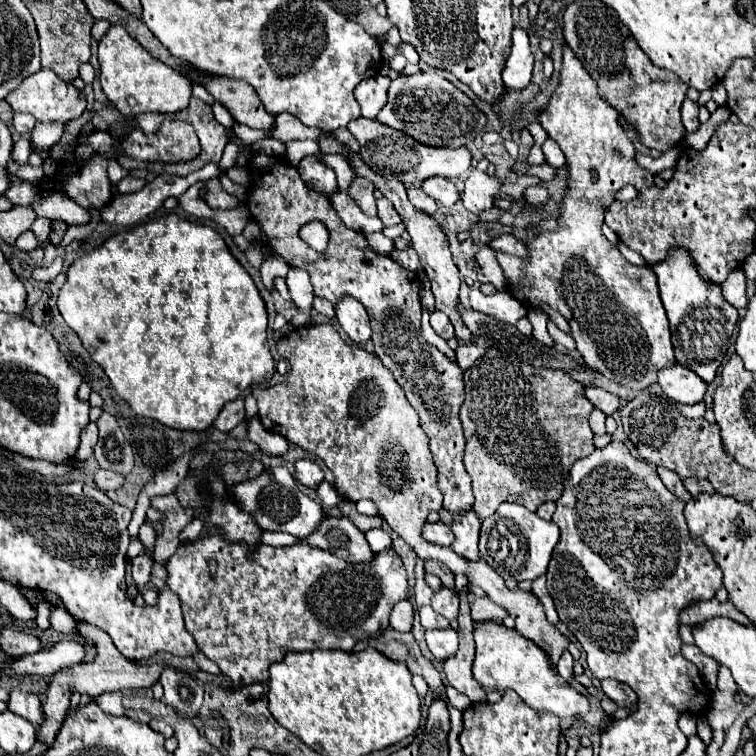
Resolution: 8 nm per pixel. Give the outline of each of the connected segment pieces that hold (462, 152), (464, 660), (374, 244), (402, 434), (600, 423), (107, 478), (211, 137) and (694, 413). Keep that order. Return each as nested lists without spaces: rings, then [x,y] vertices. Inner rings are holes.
[[[357,118],[355,122],[349,122],[347,128],[357,138],[357,142],[361,144],[361,150],[359,150],[361,160],[371,170],[375,170],[377,174],[383,174],[383,176],[391,174],[391,176],[399,178],[405,186],[417,186],[429,176],[457,178],[463,172],[467,172],[471,168],[471,162],[473,162],[473,154],[465,146],[461,146],[461,148],[425,146],[425,144],[417,142],[415,138],[411,138],[409,134],[405,134],[401,130],[395,130],[391,126],[379,124],[375,120]]]
[[[463,590],[461,606],[459,606],[459,630],[457,630],[459,654],[447,658],[447,662],[443,662],[443,668],[449,684],[477,704],[485,700],[485,690],[479,686],[479,682],[475,682],[471,672],[473,658],[475,658],[475,642],[473,642],[473,620],[469,616],[469,602],[465,594],[467,590]]]
[[[375,232],[375,234],[367,234],[367,242],[369,246],[379,252],[379,254],[391,254],[391,250],[395,248],[393,240],[387,238],[383,232]]]
[[[331,324],[293,328],[277,348],[289,360],[291,372],[281,384],[253,390],[263,426],[319,456],[335,474],[335,488],[343,498],[351,502],[369,498],[377,506],[379,516],[419,558],[443,562],[451,572],[463,574],[471,584],[481,586],[495,604],[513,616],[517,632],[547,650],[551,660],[557,662],[571,640],[547,622],[543,606],[533,592],[509,590],[505,580],[483,560],[459,558],[451,548],[431,544],[421,536],[427,514],[443,508],[443,494],[437,486],[429,438],[419,424],[417,410],[407,402],[391,370],[375,354],[343,342]]]
[[[593,410],[591,412],[591,416],[589,416],[589,424],[591,424],[591,430],[595,432],[595,434],[601,434],[601,436],[605,436],[607,432],[605,432],[605,414],[601,412],[601,410]]]
[[[97,470],[95,482],[101,490],[117,490],[125,484],[125,474],[115,472],[115,470]]]
[[[193,98],[189,102],[189,106],[183,110],[183,120],[187,120],[189,124],[193,124],[199,140],[201,140],[201,154],[191,160],[191,162],[181,162],[181,164],[173,164],[173,166],[165,166],[165,164],[145,164],[145,162],[137,162],[129,156],[125,156],[121,150],[117,152],[117,162],[121,164],[121,168],[131,170],[131,168],[147,168],[151,172],[157,174],[175,174],[175,176],[187,176],[195,170],[199,170],[203,164],[207,162],[219,162],[225,144],[229,142],[227,138],[227,128],[221,126],[213,112],[211,106]]]
[[[697,402],[695,406],[683,406],[677,404],[679,410],[683,410],[683,414],[687,414],[687,418],[703,418],[705,416],[705,402]]]

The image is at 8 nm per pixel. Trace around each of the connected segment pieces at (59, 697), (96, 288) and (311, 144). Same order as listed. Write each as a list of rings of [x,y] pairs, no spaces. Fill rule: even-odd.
[[[77,622],[75,628],[77,628],[77,632],[83,638],[89,638],[89,640],[95,642],[97,656],[95,656],[93,662],[71,666],[71,668],[61,670],[61,674],[55,674],[51,678],[49,690],[43,696],[45,698],[43,700],[43,708],[45,708],[45,714],[47,714],[47,722],[43,726],[39,726],[39,738],[47,746],[51,746],[51,742],[55,740],[59,728],[65,722],[65,712],[69,712],[69,700],[71,700],[73,692],[81,692],[81,694],[87,694],[89,698],[97,698],[103,692],[117,692],[117,690],[125,690],[125,688],[147,688],[147,686],[153,686],[153,682],[159,680],[159,674],[161,674],[161,668],[163,668],[163,664],[137,664],[137,662],[127,660],[115,648],[115,644],[111,642],[109,634],[99,630],[99,628],[95,628],[95,626],[91,626],[91,624]]]
[[[167,214],[167,216],[147,220],[131,230],[111,236],[105,244],[101,244],[93,252],[79,256],[69,266],[67,282],[63,284],[63,288],[59,292],[57,306],[59,306],[59,312],[61,312],[63,320],[67,322],[67,326],[77,332],[85,350],[105,370],[117,396],[121,396],[137,416],[153,418],[169,428],[207,430],[215,422],[215,418],[219,416],[221,408],[227,402],[235,400],[251,384],[267,382],[275,374],[275,362],[273,362],[273,356],[271,356],[269,344],[267,344],[267,306],[265,306],[253,278],[235,260],[235,256],[229,252],[225,240],[223,240],[223,236],[215,228],[189,222],[187,218],[181,218],[177,214]]]
[[[295,140],[286,142],[286,152],[284,160],[297,167],[302,158],[309,154],[320,155],[318,144],[313,140]]]

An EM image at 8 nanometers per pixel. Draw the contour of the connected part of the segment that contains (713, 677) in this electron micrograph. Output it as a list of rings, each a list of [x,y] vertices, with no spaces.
[[[683,644],[681,652],[683,652],[683,656],[685,656],[687,660],[691,660],[691,662],[699,668],[699,672],[701,672],[701,676],[703,676],[703,680],[705,680],[707,684],[715,684],[715,682],[717,682],[719,662],[717,662],[715,658],[703,654],[695,644],[691,644],[691,646]]]

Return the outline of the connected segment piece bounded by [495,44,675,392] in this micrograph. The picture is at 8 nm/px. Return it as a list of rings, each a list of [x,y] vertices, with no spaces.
[[[563,44],[563,68],[559,76],[559,84],[551,94],[547,106],[537,112],[539,124],[547,130],[549,138],[553,138],[563,154],[567,156],[569,176],[571,176],[571,192],[565,196],[565,204],[561,208],[563,228],[557,232],[543,232],[535,240],[523,240],[529,248],[529,260],[521,260],[511,254],[495,251],[497,262],[503,268],[511,294],[523,302],[527,308],[539,308],[541,302],[559,310],[569,326],[571,336],[577,342],[577,350],[583,356],[585,364],[599,370],[605,378],[641,392],[649,384],[657,382],[657,372],[675,364],[675,352],[671,344],[671,332],[667,324],[667,314],[663,310],[657,278],[653,270],[647,266],[629,264],[621,252],[603,236],[601,224],[607,206],[613,202],[613,196],[625,184],[633,184],[637,190],[653,186],[653,174],[635,164],[635,148],[627,134],[619,128],[619,112],[597,92],[597,82],[589,76],[589,72],[581,66],[575,52]]]

